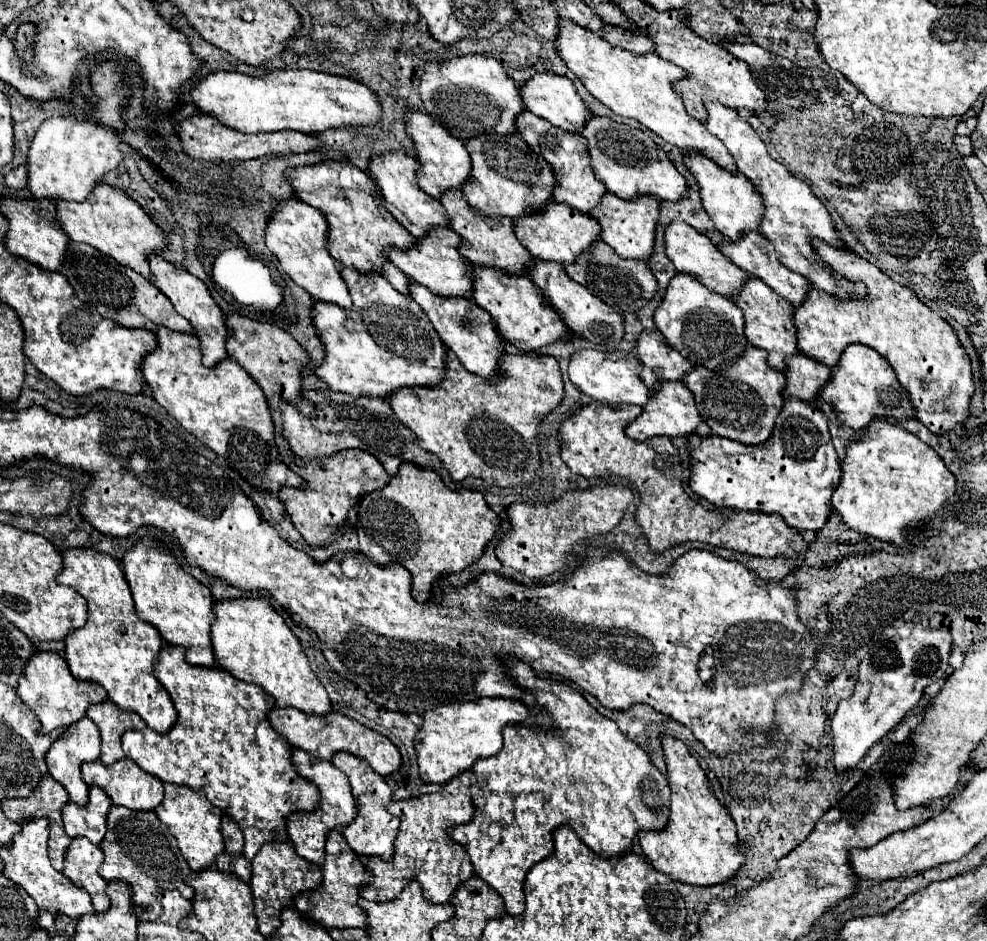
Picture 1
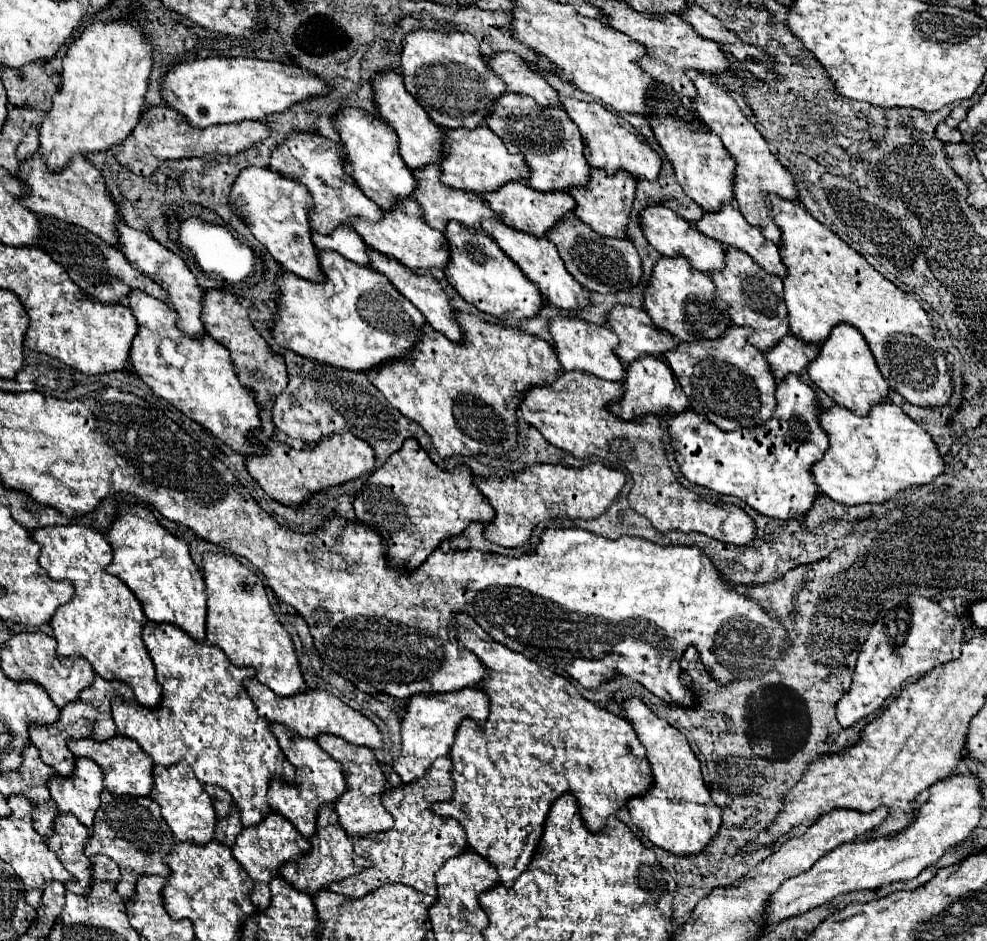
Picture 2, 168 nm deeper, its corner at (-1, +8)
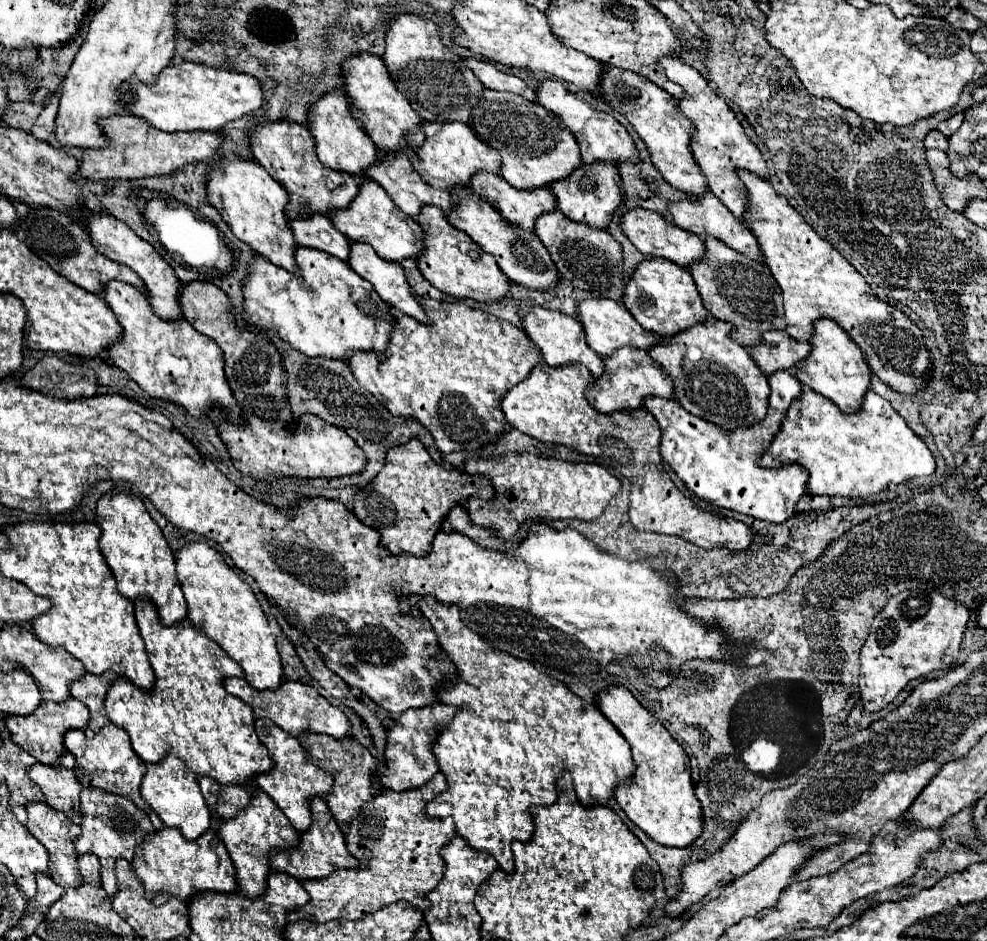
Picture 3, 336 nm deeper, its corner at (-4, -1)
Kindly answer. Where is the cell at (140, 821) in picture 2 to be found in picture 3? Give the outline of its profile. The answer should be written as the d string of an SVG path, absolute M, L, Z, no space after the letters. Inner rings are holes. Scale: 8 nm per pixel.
M87 787L81 791L81 813L83 813L83 825L81 825L81 835L75 839L75 847L79 853L93 853L101 861L101 883L109 895L117 895L117 875L115 875L115 861L119 857L133 861L137 847L147 841L157 829L151 825L149 815L139 809L133 801L105 793L95 787Z

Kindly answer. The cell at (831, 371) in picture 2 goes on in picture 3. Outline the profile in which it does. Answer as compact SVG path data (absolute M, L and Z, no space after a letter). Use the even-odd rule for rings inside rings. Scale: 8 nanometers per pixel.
M821 319L815 323L815 335L811 339L811 355L795 367L795 377L811 387L815 393L831 399L843 413L855 413L861 409L865 393L871 387L871 369L849 333L845 333L835 321Z

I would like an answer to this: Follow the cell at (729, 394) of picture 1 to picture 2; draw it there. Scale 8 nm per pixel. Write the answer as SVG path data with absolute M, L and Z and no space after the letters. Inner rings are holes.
M732 324L722 338L680 342L678 350L672 350L664 358L684 394L690 398L692 410L706 416L722 430L760 426L776 408L776 380L766 364L764 354L748 344L748 336L750 330L746 326Z

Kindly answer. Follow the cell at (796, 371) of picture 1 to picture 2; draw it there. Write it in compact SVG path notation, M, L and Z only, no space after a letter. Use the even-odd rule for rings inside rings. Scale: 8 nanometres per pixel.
M788 334L782 342L778 342L778 346L766 350L764 356L774 378L782 380L786 374L802 374L808 362L812 362L818 352L820 352L818 344L808 344Z

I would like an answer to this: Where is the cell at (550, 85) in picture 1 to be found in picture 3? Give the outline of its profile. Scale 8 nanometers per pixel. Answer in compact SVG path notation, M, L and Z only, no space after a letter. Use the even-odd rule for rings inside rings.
M465 59L465 65L477 75L477 79L487 87L487 89L493 89L493 91L511 91L515 95L521 95L529 101L537 101L537 93L519 77L515 75L509 75L507 71L503 69L497 69L495 65L487 63L487 61L479 61L479 59Z

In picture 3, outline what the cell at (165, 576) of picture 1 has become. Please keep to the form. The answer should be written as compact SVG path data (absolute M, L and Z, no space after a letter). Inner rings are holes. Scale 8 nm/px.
M125 491L115 495L103 495L97 503L97 519L101 527L99 547L111 567L117 589L121 595L135 599L135 595L145 595L157 609L163 625L177 625L187 617L187 603L177 579L177 563L171 547L167 545L159 525L151 519L143 501L127 495Z

